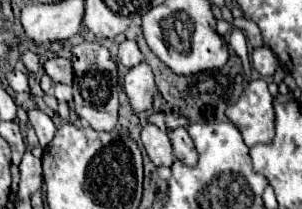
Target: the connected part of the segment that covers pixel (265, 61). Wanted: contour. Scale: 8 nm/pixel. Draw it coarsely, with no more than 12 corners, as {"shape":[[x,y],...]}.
{"shape":[[255,47],[253,67],[265,77],[273,75],[279,61],[269,47]]}

